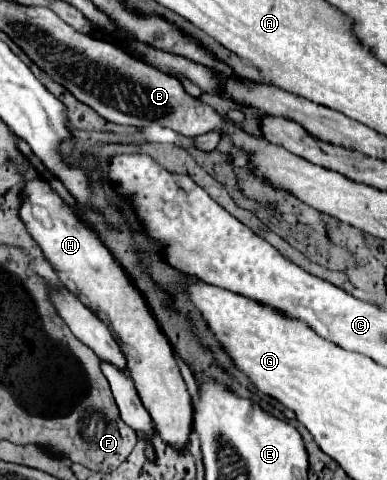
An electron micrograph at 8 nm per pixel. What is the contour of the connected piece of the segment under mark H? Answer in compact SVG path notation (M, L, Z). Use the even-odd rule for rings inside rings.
M39 175L27 179L25 191L21 195L19 217L31 237L43 249L45 259L53 265L53 269L67 281L75 283L73 289L81 303L85 303L109 327L113 337L117 337L117 343L127 359L127 369L131 377L113 363L101 361L101 369L111 385L121 419L129 427L133 427L139 437L151 437L155 423L155 429L163 437L163 441L177 449L183 449L191 433L191 395L179 373L173 347L161 333L157 321L145 305L145 299L133 287L125 269L115 261L109 249L93 233L93 229L85 221L81 221L73 213L73 209L59 197L59 193L53 191L49 183Z

